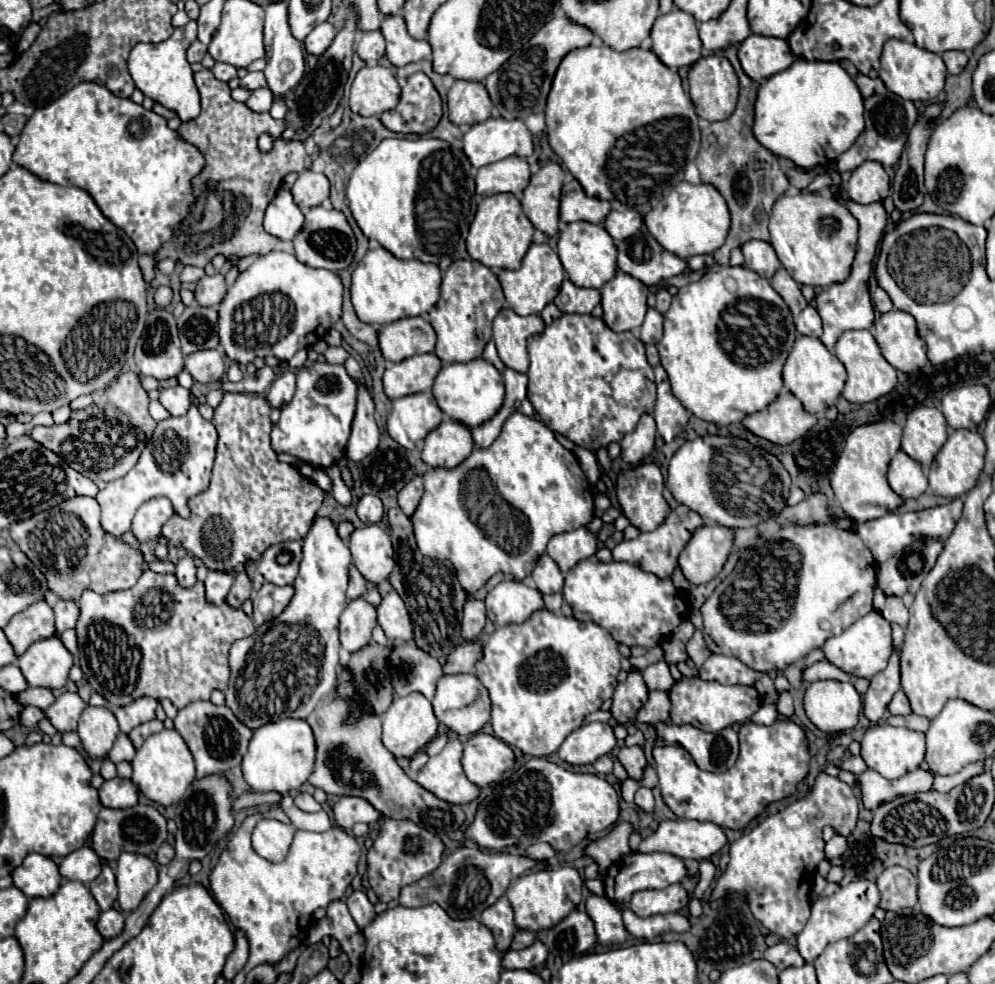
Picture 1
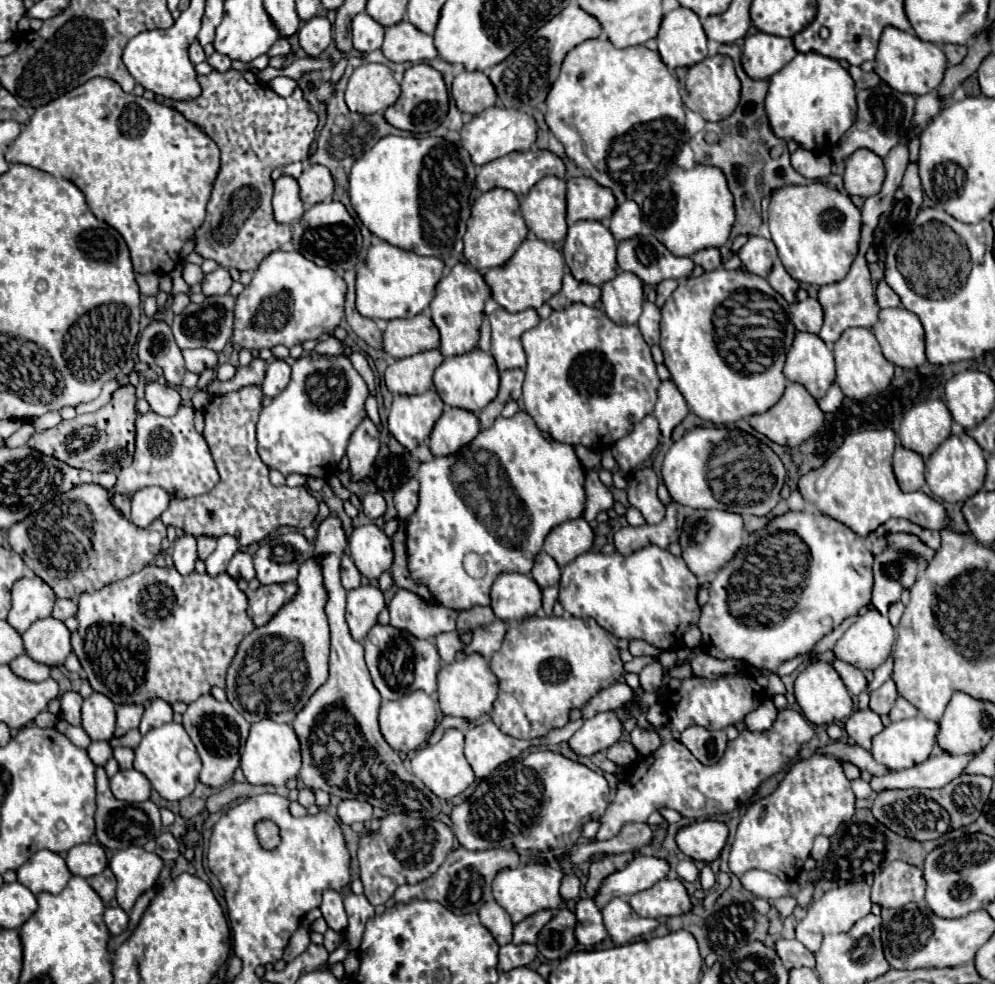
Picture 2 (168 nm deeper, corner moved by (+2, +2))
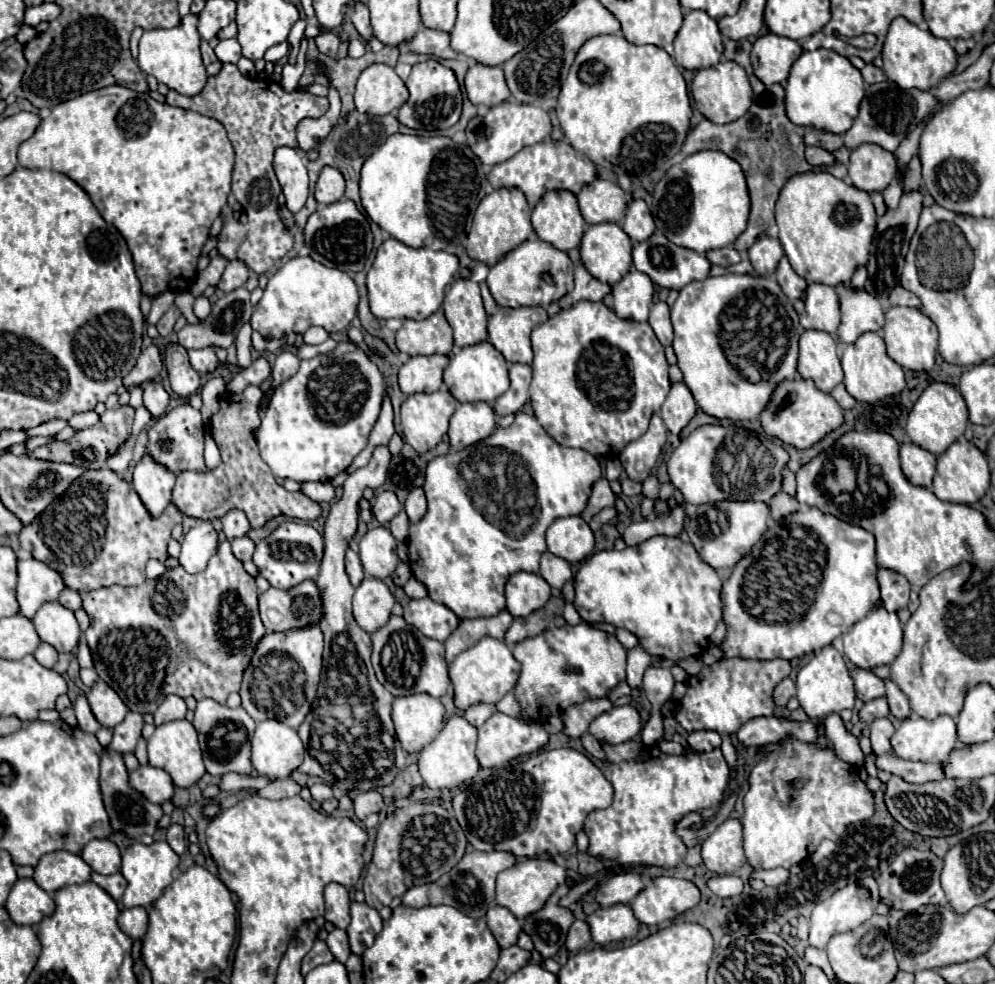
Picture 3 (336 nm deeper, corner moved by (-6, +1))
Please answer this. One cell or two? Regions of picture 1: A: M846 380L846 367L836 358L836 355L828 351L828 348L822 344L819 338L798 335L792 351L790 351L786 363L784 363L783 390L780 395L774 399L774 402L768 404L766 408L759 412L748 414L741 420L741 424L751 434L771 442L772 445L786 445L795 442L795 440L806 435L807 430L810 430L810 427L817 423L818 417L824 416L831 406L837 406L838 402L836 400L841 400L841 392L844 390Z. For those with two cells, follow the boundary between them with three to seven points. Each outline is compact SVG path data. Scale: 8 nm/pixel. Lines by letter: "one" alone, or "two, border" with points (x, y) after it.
A: two, border (783, 387), (801, 403), (801, 406), (807, 412), (817, 418)

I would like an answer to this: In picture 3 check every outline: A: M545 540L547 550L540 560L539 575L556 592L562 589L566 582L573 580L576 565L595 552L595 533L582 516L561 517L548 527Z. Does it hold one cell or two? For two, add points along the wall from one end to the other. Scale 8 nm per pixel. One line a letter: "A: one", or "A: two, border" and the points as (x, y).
A: two, border (546, 550), (567, 560), (574, 567)

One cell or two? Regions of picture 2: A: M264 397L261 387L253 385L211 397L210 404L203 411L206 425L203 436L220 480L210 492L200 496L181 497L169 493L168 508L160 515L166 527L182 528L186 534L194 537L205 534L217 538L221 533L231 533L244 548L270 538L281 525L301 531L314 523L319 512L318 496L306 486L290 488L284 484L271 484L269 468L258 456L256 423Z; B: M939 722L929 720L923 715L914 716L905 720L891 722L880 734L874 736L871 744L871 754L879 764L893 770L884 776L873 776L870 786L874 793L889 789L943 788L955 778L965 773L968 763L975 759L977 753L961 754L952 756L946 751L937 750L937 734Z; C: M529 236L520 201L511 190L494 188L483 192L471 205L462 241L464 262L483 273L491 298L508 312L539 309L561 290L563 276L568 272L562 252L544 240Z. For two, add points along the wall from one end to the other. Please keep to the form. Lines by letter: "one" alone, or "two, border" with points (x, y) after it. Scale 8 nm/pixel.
A: one
B: two, border (936, 751), (919, 763), (893, 771)
C: two, border (529, 237), (519, 245), (503, 264), (489, 267), (482, 272)

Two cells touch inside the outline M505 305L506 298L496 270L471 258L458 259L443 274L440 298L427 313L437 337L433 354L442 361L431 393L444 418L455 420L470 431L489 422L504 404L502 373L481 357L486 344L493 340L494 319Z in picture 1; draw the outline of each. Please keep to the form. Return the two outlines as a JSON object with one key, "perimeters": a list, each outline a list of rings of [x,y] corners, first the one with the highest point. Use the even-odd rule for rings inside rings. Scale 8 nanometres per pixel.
{"perimeters":[[[[471,258],[453,261],[441,278],[440,298],[427,313],[437,337],[433,354],[442,365],[481,358],[486,344],[493,340],[494,319],[505,305],[506,298],[496,270]]],[[[484,358],[442,365],[442,369],[435,378],[431,393],[442,410],[444,418],[455,420],[470,431],[484,422],[489,422],[490,418],[493,418],[502,408],[505,400],[502,373]]]]}

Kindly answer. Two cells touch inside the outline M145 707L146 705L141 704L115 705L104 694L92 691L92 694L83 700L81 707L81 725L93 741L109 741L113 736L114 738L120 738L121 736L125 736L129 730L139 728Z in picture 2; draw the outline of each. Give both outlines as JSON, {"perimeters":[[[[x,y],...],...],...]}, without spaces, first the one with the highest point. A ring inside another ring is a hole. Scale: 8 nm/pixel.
{"perimeters":[[[[92,691],[81,707],[81,725],[93,741],[109,741],[116,729],[115,704],[100,692]]],[[[141,704],[115,705],[117,721],[113,735],[114,738],[120,738],[121,736],[125,736],[129,730],[139,728],[142,715],[145,712],[145,707],[146,705]]]]}

